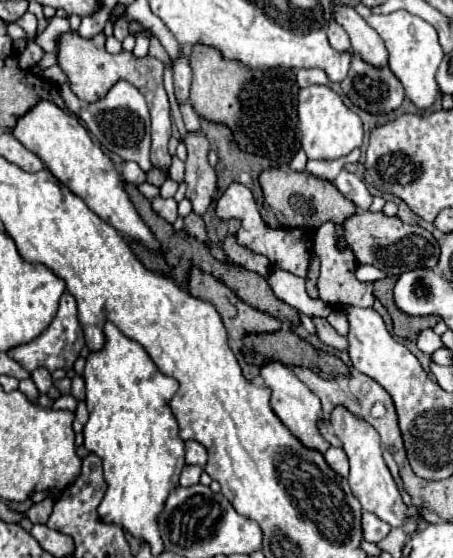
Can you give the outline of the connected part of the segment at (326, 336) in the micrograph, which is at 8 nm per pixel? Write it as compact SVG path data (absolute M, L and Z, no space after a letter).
M313 319L313 323L315 323L315 327L317 327L319 339L321 339L325 345L329 345L329 347L333 347L333 349L339 349L339 351L347 351L347 347L349 347L347 339L343 339L341 335L337 335L335 329L327 323L327 319Z

